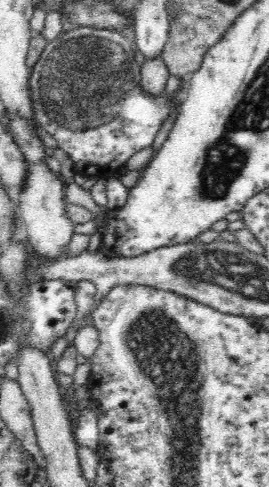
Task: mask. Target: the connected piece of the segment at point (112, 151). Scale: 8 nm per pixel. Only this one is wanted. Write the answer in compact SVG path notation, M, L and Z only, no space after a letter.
M81 25L59 33L46 44L30 69L27 83L33 120L57 141L59 149L75 164L75 173L87 175L90 179L109 179L115 176L115 169L123 166L131 156L152 147L163 122L180 107L176 94L165 96L169 94L165 89L149 93L141 85L141 79L133 44L121 31Z

